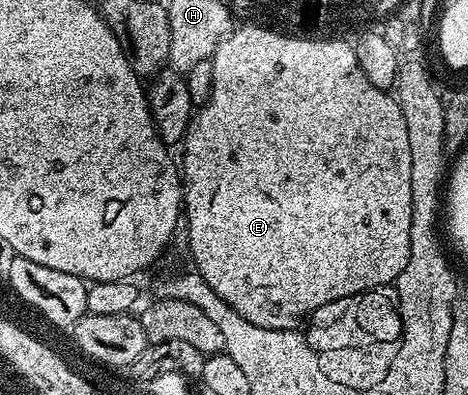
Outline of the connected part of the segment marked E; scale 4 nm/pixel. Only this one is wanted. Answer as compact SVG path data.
M256 24L238 25L230 30L227 37L217 46L213 54L211 65L213 68L213 91L208 102L200 107L193 115L193 121L189 124L189 131L185 134L183 149L185 149L185 166L183 162L183 226L189 229L189 254L193 257L196 273L203 276L203 280L243 320L251 320L259 328L275 328L276 330L291 330L298 324L304 323L310 314L313 314L323 304L331 304L331 300L339 300L343 296L355 296L364 290L379 290L396 283L399 272L407 268L407 260L411 252L411 144L407 144L407 120L403 120L403 112L396 97L390 91L375 88L367 76L363 76L363 68L359 68L357 51L353 46L347 48L343 45L334 45L326 38L322 43L295 42L279 36L279 32L273 32L267 27Z

